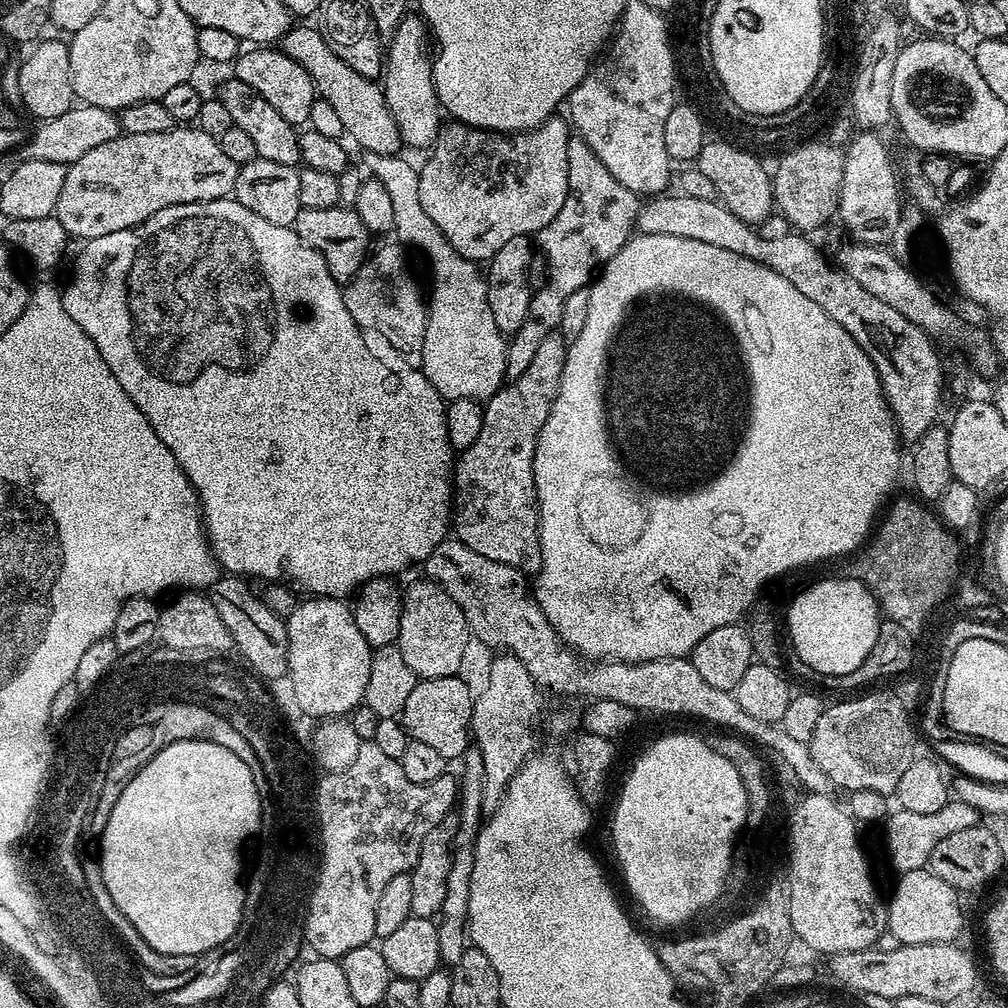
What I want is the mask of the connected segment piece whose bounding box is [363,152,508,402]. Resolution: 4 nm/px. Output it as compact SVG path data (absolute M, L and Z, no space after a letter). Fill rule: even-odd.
M369 152L363 157L363 167L382 182L390 193L390 202L394 206L395 239L413 249L421 248L416 250L423 253L426 260L428 255L432 288L430 284L428 321L422 342L420 368L445 401L470 398L486 402L502 387L508 346L504 333L494 326L494 314L490 314L485 273L476 269L479 268L477 261L467 260L458 254L454 246L446 242L442 230L438 230L438 226L426 218L426 210L422 210L422 202L418 202L420 173L417 165L412 165L402 157L400 154L379 156ZM472 296L477 296L476 305L472 305Z

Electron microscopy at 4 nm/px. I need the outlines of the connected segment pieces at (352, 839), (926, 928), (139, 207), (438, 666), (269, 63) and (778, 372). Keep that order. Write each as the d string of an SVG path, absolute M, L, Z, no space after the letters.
M371 742L361 743L358 750L358 758L346 770L339 772L324 772L320 779L320 813L321 819L324 820L324 838L325 847L320 850L320 871L316 874L316 885L313 886L310 895L306 900L306 911L304 913L304 939L303 943L313 948L317 957L325 960L339 961L340 957L345 956L354 950L357 946L373 943L376 931L374 930L374 917L378 910L378 898L382 895L382 890L390 883L390 878L394 878L398 874L409 874L412 868L418 862L418 854L422 850L422 841L426 839L426 834L430 834L430 830L434 830L434 826L441 824L449 815L448 812L453 811L454 805L458 800L458 780L455 775L445 774L434 778L434 782L426 782L419 784L418 782L410 782L410 778L406 778L405 772L398 760L390 758L383 750L378 750L378 746Z
M927 867L899 873L896 889L892 897L887 897L888 926L900 939L901 944L925 944L926 942L953 943L965 927L964 912L960 909L961 893L946 886L938 874L928 871Z
M173 126L162 134L121 134L115 136L110 142L102 142L102 146L96 147L95 150L82 154L82 158L78 158L78 162L67 165L67 169L66 182L62 182L62 194L58 194L58 206L54 214L58 218L58 222L62 222L62 226L66 226L69 237L76 239L77 236L77 241L80 242L102 238L102 234L114 234L114 230L136 228L142 222L146 222L146 218L158 214L158 210L166 210L166 206L201 204L202 202L231 197L236 187L236 179L240 173L238 165L230 162L230 158L226 158L226 153L222 151L219 139L206 134L198 126Z
M419 578L402 592L402 622L398 622L398 638L394 647L402 654L406 666L422 680L455 676L462 659L462 650L470 637L466 614L438 586L427 578Z
M252 46L236 57L235 68L235 79L246 82L250 90L262 94L262 98L266 98L266 102L270 102L270 106L274 106L274 110L278 110L278 114L286 118L286 122L294 126L307 125L310 106L314 106L318 97L310 74L294 58L290 58L276 46Z
M666 234L633 235L622 246L622 250L618 250L618 254L614 254L614 258L610 258L600 269L590 285L590 307L586 314L586 322L568 344L568 357L562 370L560 389L536 439L536 453L532 459L532 477L536 483L536 508L540 512L540 566L534 576L536 601L561 640L581 657L591 658L596 662L625 660L629 664L640 664L644 660L658 658L687 657L694 650L694 646L698 646L698 642L702 642L702 638L710 634L710 630L737 623L763 593L760 591L763 590L764 584L770 583L775 576L780 576L791 568L800 568L803 564L816 564L819 560L830 559L831 556L844 556L852 551L855 553L869 539L874 521L881 511L880 503L883 502L884 495L896 484L896 475L900 472L900 447L900 434L896 430L896 422L884 397L878 370L874 370L874 362L870 362L868 355L856 347L854 338L850 338L850 334L846 334L846 330L842 330L842 326L838 326L838 322L834 322L834 318L830 318L830 314L826 314L822 306L814 306L814 302L810 302L806 294L794 290L794 286L786 282L782 274L774 274L774 270L755 264L753 260L730 254L730 250L706 246L706 242L694 242L690 238L670 238Z

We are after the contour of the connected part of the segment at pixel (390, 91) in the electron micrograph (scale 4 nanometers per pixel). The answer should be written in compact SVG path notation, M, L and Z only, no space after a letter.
M419 14L404 16L389 44L392 45L387 45L386 63L382 73L386 106L390 106L390 114L394 114L394 122L398 122L401 141L407 147L409 144L412 148L431 149L442 127L442 109L438 94L434 90L434 56L431 51L428 53L430 29L424 17Z

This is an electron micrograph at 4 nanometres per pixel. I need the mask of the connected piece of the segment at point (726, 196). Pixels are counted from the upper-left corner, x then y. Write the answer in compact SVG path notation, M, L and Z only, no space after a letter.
M718 141L706 146L706 150L702 150L696 157L694 164L702 170L702 174L706 174L706 178L710 178L710 182L714 182L717 197L730 211L738 214L738 218L746 223L760 226L774 212L773 177L756 156L759 155L755 151Z

